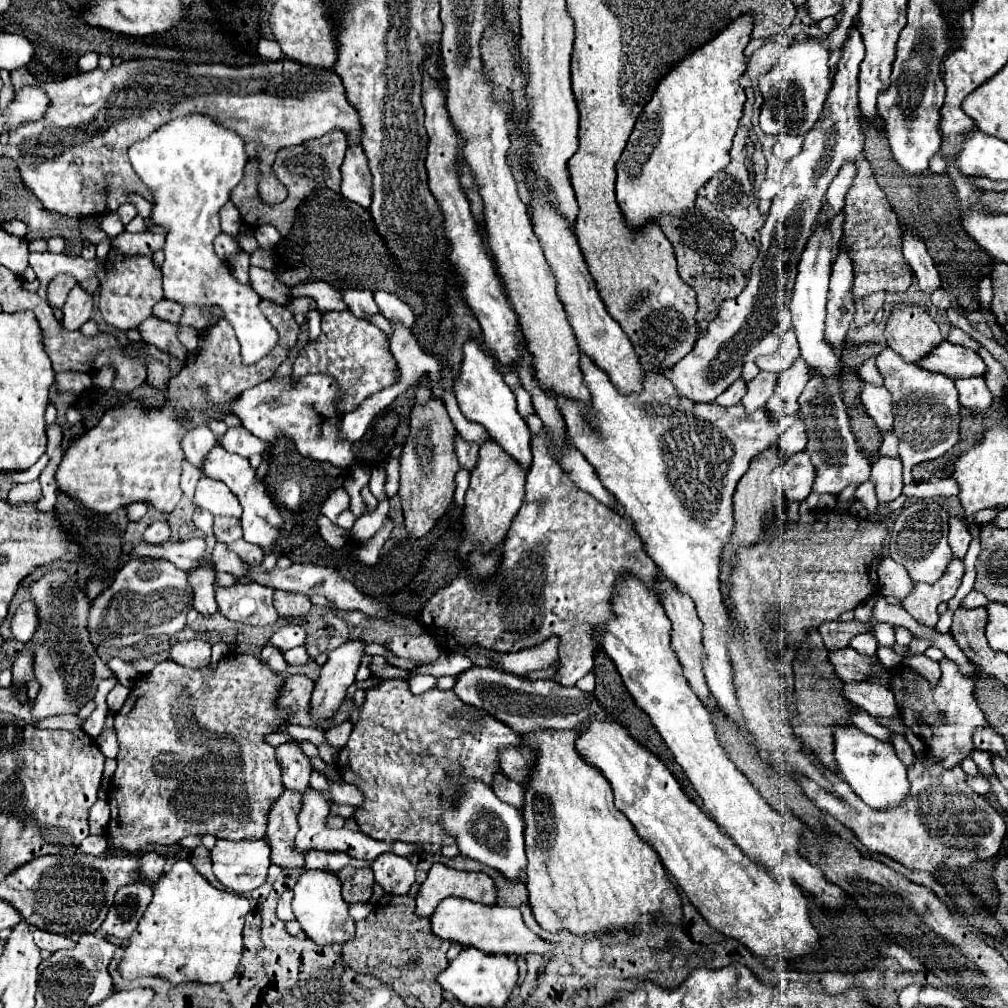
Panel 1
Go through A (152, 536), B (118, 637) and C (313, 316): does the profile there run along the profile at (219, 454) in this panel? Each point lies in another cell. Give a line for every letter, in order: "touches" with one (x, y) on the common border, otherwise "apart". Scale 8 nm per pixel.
A: apart
B: apart
C: apart

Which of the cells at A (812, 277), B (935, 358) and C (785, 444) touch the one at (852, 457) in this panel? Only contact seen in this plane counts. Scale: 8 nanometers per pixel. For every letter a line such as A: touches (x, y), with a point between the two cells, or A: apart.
A: touches (825, 376)
B: apart
C: touches (805, 432)

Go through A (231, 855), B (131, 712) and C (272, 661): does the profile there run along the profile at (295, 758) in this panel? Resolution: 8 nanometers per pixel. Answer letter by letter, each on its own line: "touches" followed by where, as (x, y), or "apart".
A: apart
B: touches (279, 768)
C: apart

